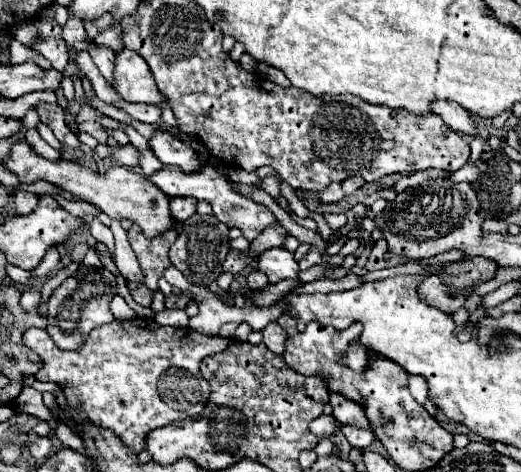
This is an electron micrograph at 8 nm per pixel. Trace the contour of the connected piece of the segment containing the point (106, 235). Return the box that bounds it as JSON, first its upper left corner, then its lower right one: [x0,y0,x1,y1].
[90,221,114,257]

